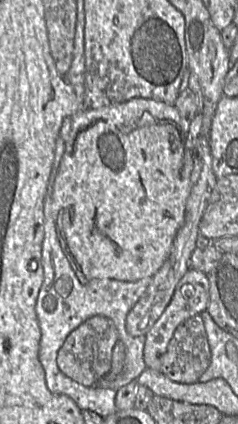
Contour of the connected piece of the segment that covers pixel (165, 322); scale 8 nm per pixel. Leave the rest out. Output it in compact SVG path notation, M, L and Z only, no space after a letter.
M190 269L178 282L173 297L160 318L145 335L144 361L148 368L160 371L161 356L166 352L168 344L176 328L188 318L201 315L209 302L209 280L206 273Z

